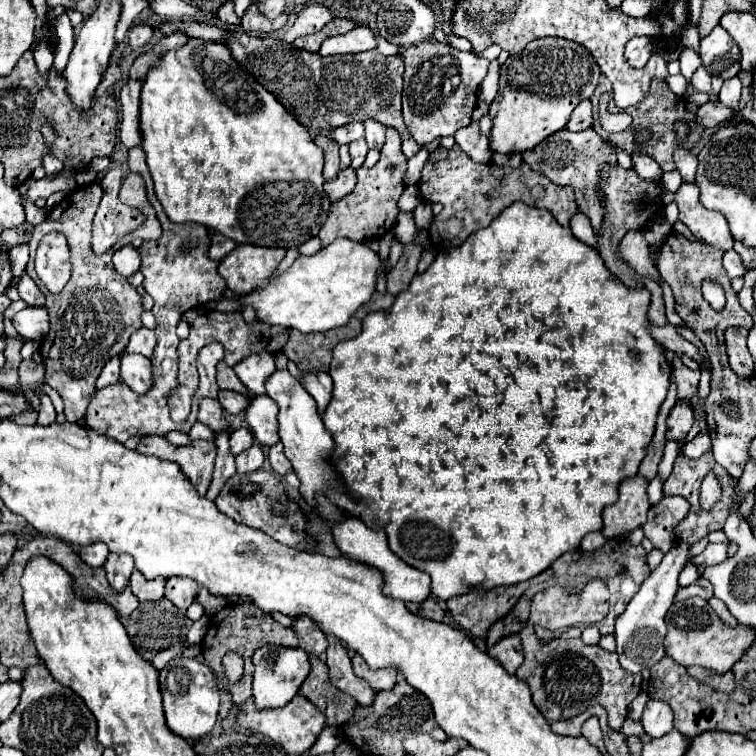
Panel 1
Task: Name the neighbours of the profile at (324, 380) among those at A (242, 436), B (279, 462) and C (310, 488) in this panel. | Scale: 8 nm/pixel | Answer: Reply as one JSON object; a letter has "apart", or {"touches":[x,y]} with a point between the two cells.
{"A":"apart","B":"apart","C":{"touches":[308,393]}}

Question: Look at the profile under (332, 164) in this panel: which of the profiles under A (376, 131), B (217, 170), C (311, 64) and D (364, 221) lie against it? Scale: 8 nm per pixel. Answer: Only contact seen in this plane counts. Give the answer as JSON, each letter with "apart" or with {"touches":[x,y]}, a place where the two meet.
{"A":"apart","B":{"touches":[323,155]},"C":{"touches":[332,138]},"D":"apart"}

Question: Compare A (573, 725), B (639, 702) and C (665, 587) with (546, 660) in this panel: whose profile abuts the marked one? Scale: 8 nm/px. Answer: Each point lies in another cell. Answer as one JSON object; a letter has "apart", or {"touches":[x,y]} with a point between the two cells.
{"A":{"touches":[568,717]},"B":{"touches":[631,702]},"C":{"touches":[622,667]}}

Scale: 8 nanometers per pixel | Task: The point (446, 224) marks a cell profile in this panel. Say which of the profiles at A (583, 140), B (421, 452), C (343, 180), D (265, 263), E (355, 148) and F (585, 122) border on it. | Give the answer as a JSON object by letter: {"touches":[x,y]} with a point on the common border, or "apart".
{"A":{"touches":[554,183]},"B":{"touches":[500,214]},"C":"apart","D":"apart","E":"apart","F":"apart"}

